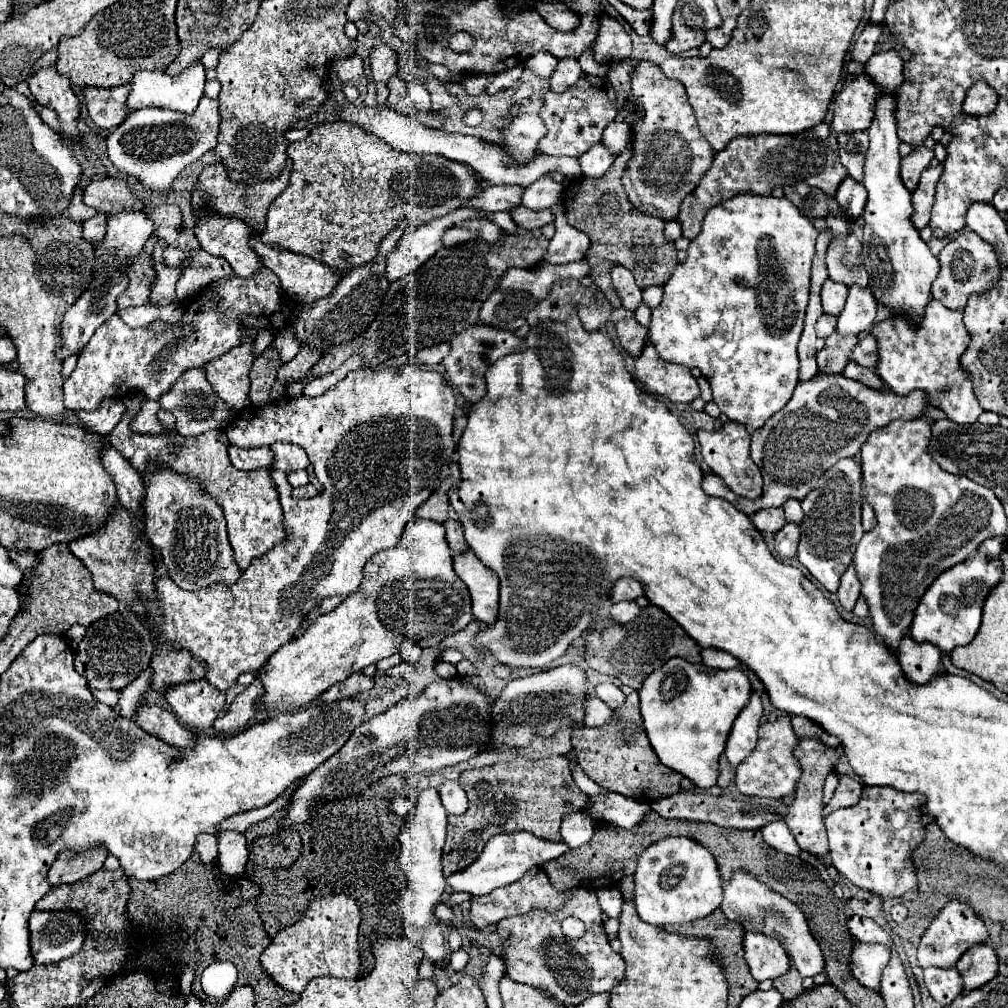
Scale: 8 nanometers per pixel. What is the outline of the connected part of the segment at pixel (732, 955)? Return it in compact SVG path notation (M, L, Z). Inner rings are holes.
M714 911L714 915L708 915L706 919L696 919L694 923L684 923L684 925L674 925L674 927L666 927L672 933L684 935L684 937L698 937L698 939L708 939L712 941L714 949L718 949L720 953L720 965L724 969L726 981L730 983L730 989L740 989L740 1001L758 989L758 983L752 979L746 963L744 963L744 953L742 953L742 935L744 935L744 927L742 923L730 921L726 919L720 911Z

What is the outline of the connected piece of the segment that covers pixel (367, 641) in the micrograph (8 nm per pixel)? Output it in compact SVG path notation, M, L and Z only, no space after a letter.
M414 519L414 521L406 527L406 531L402 533L400 543L398 543L396 547L392 547L392 549L384 549L384 551L376 553L376 555L364 565L364 579L362 579L362 585L360 585L360 591L358 591L358 593L348 595L348 597L346 597L346 599L344 599L332 613L328 613L328 615L320 615L320 617L318 617L318 619L316 619L316 621L314 621L314 623L312 623L300 637L296 637L296 639L292 639L290 643L282 645L282 647L280 647L268 661L266 661L266 665L260 669L260 675L258 675L258 679L260 679L262 687L264 687L264 695L260 695L260 697L256 699L256 715L258 715L260 719L270 719L270 717L276 715L278 711L288 711L288 709L292 709L292 707L306 707L306 705L310 705L320 693L324 693L328 687L332 687L334 683L344 681L346 677L350 677L352 673L360 671L362 667L366 667L366 665L370 665L370 663L382 659L382 657L388 657L388 655L396 653L402 641L414 641L418 647L436 647L442 639L446 639L446 637L454 635L456 631L464 629L470 621L472 621L470 595L468 595L468 589L466 589L464 581L462 581L462 579L454 573L454 569L452 569L452 551L450 551L448 543L446 543L444 525L442 525L442 523L436 523L436 521Z

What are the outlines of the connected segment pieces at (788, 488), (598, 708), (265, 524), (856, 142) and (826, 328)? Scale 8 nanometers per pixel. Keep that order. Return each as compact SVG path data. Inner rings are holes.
M816 375L810 381L798 383L792 399L772 415L762 429L752 433L750 453L764 477L760 499L752 501L734 495L734 491L730 491L716 475L706 475L702 487L708 495L730 501L746 515L754 515L754 511L766 507L782 507L786 499L802 499L810 489L814 489L818 477L836 461L856 455L874 429L884 427L894 419L920 419L928 407L930 401L924 391L912 391L910 395L898 397L890 389L870 389L854 379L846 379L844 375ZM824 419L840 427L826 427L826 431L822 431Z
M590 695L586 701L586 727L602 727L604 723L610 721L610 715L614 711L610 707L606 707L606 703L602 703L596 695Z
M136 391L134 397L126 397L126 415L122 421L112 429L108 435L108 441L132 463L134 469L140 473L146 473L152 465L166 463L178 473L188 473L194 477L204 479L206 491L218 499L218 503L224 509L224 517L228 523L228 537L232 541L234 559L244 571L254 557L264 555L270 551L276 543L286 539L284 531L284 517L278 501L276 485L270 477L270 471L238 471L230 459L228 459L228 447L230 443L224 429L218 431L206 431L200 437L182 437L178 441L154 441L150 437L138 435L130 431L130 421L136 417L136 413L142 409L142 401L146 401L146 395L142 391Z
M866 131L838 135L838 147L840 147L840 161L848 169L850 177L856 181L862 181L862 177L864 177L862 163L866 159L866 151L868 151Z
M822 315L816 321L816 335L822 339L828 339L836 329L836 317L834 315Z

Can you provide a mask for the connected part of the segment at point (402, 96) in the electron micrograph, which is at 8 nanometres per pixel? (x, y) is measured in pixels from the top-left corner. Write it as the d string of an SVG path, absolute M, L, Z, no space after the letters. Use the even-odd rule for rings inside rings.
M392 75L388 79L387 89L389 91L388 105L390 109L396 109L396 111L404 111L406 115L414 115L414 107L408 109L408 101L406 101L406 87L404 81L398 77L398 75Z

